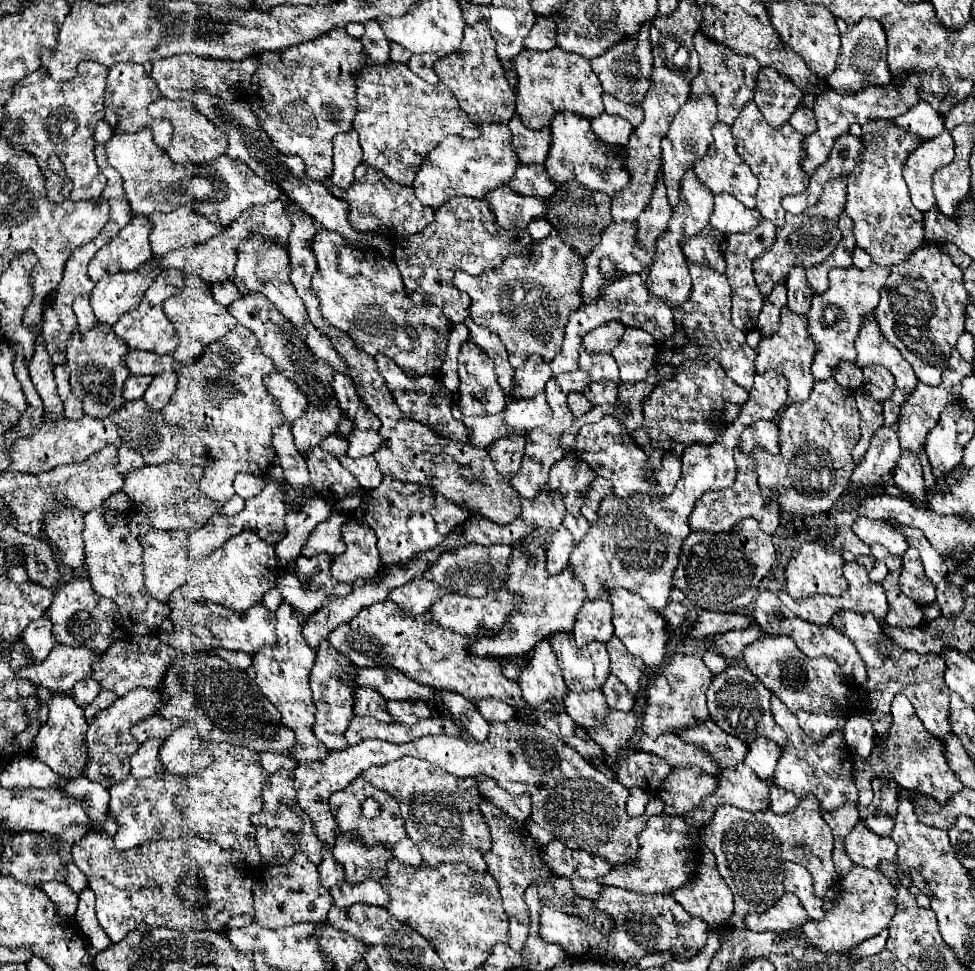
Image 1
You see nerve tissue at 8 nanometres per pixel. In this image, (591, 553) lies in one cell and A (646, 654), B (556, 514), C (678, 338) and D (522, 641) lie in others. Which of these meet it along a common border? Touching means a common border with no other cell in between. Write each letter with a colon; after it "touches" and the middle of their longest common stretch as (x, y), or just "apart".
A: touches (637, 594)
B: apart
C: touches (752, 381)
D: touches (578, 580)

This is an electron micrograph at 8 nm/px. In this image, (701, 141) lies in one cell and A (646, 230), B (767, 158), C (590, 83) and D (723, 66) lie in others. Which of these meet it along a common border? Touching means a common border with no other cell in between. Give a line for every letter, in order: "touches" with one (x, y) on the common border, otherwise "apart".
A: touches (666, 190)
B: apart
C: apart
D: touches (713, 96)

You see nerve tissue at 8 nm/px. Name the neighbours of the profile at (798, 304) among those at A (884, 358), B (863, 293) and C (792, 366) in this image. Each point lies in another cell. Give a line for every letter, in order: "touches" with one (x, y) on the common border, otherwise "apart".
A: apart
B: touches (811, 304)
C: touches (795, 311)

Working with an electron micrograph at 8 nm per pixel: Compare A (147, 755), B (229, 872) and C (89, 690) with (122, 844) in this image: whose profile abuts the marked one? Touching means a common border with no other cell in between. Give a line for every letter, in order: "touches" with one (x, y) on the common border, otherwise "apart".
A: touches (143, 778)
B: touches (143, 843)
C: apart

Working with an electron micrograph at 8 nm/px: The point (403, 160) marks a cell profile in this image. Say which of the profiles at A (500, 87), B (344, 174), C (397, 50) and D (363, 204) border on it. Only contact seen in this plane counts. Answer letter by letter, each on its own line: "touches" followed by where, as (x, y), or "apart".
A: touches (459, 103)
B: touches (359, 144)
C: touches (397, 62)
D: touches (385, 174)

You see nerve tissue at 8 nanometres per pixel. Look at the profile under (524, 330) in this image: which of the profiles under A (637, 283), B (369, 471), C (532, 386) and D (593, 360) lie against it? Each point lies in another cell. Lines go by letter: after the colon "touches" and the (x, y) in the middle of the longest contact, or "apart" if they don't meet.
A: touches (564, 333)
B: apart
C: touches (530, 356)
D: apart

